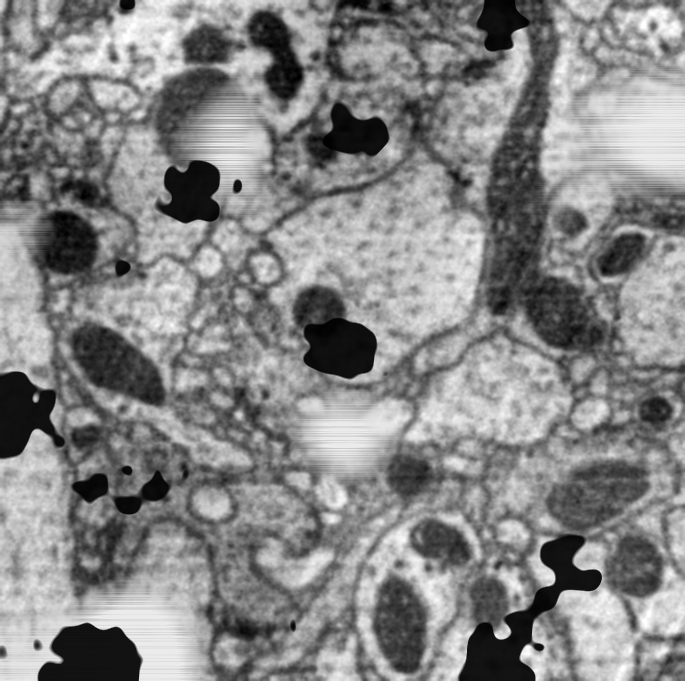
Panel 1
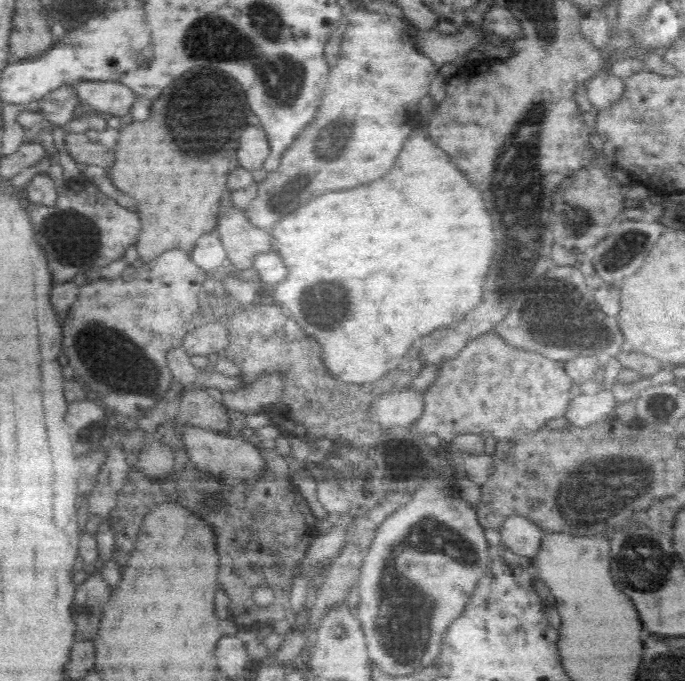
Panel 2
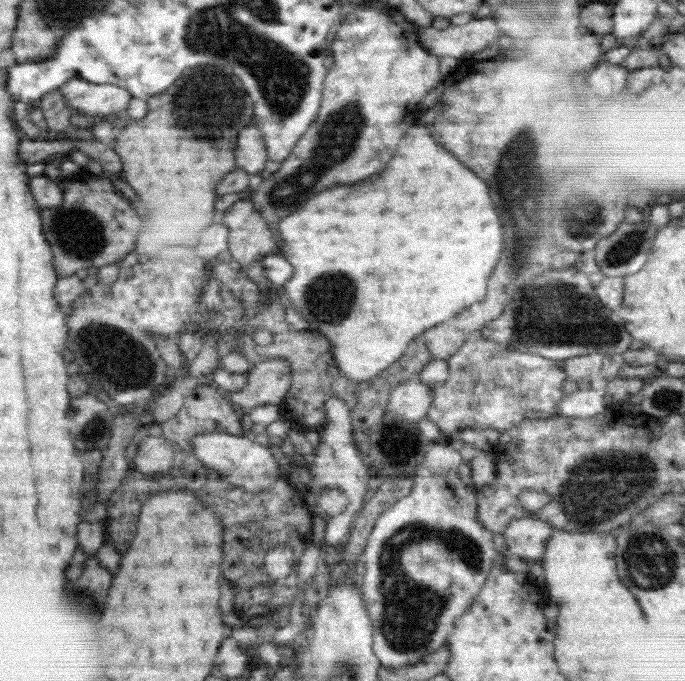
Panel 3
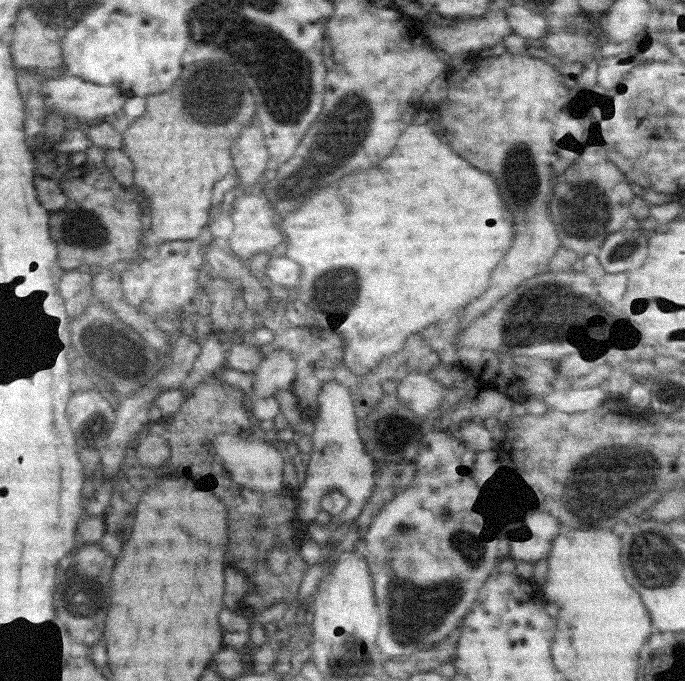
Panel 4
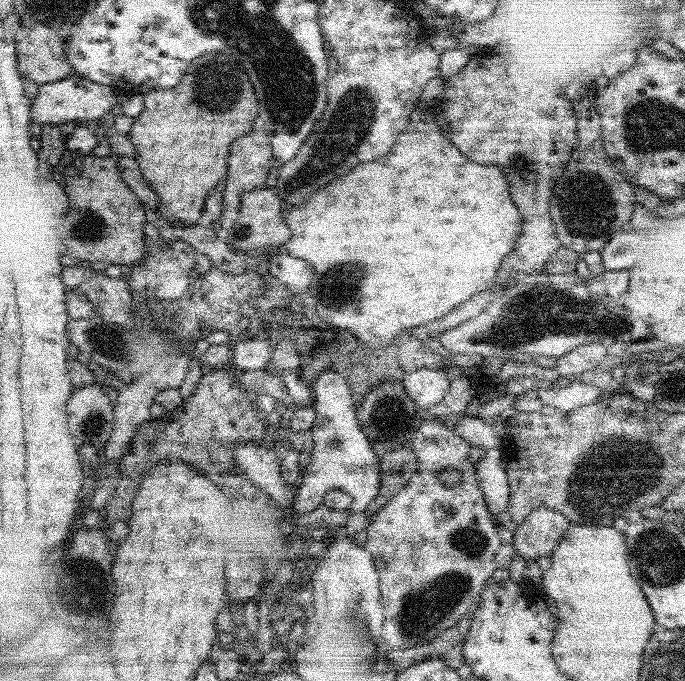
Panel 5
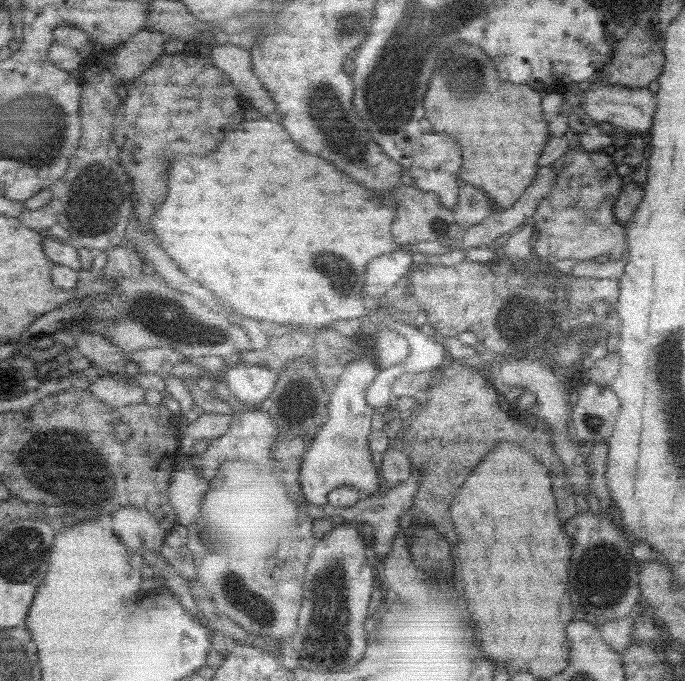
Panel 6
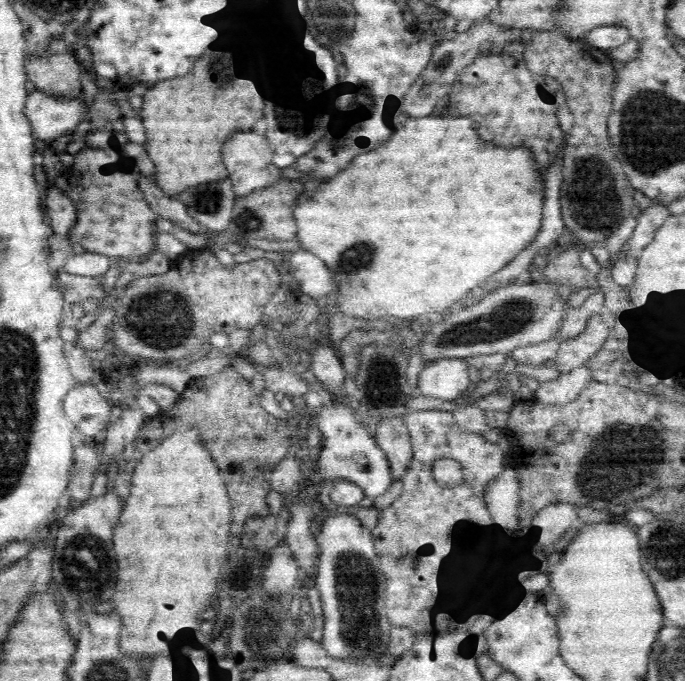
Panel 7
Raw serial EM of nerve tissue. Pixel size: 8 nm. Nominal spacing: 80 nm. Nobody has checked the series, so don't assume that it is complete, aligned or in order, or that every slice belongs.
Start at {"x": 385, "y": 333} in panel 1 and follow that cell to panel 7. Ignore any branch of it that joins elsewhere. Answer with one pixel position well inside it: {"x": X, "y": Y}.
{"x": 408, "y": 230}

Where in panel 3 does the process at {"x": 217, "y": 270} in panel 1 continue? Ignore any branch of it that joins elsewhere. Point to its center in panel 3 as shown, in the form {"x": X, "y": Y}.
{"x": 212, "y": 247}

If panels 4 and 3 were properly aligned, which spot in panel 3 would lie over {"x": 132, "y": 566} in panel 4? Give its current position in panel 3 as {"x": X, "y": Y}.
{"x": 132, "y": 566}

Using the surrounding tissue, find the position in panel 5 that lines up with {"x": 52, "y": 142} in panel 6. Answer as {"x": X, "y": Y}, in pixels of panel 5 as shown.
{"x": 632, "y": 142}

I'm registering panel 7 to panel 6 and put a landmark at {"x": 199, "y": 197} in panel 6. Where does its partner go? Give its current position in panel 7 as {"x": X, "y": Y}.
{"x": 485, "y": 197}

